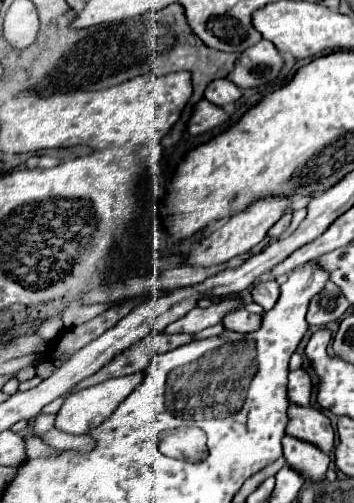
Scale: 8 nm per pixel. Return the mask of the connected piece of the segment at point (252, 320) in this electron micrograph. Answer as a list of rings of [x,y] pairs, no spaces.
[[[240,307],[240,309],[234,309],[228,315],[224,315],[222,325],[226,331],[240,331],[240,333],[256,331],[260,327],[260,315],[252,315],[244,307]]]

